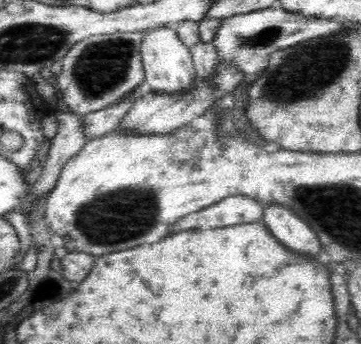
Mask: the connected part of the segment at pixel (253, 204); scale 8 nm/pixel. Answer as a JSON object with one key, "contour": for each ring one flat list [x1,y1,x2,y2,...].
{"contour":[[237,194,237,196,223,198,221,202,217,202,217,204,204,210,199,210,193,215,180,218,177,226,173,226,173,228,183,231,185,226,187,228,193,228,193,226,217,228,247,222,259,222,264,217,266,206,262,200]]}

